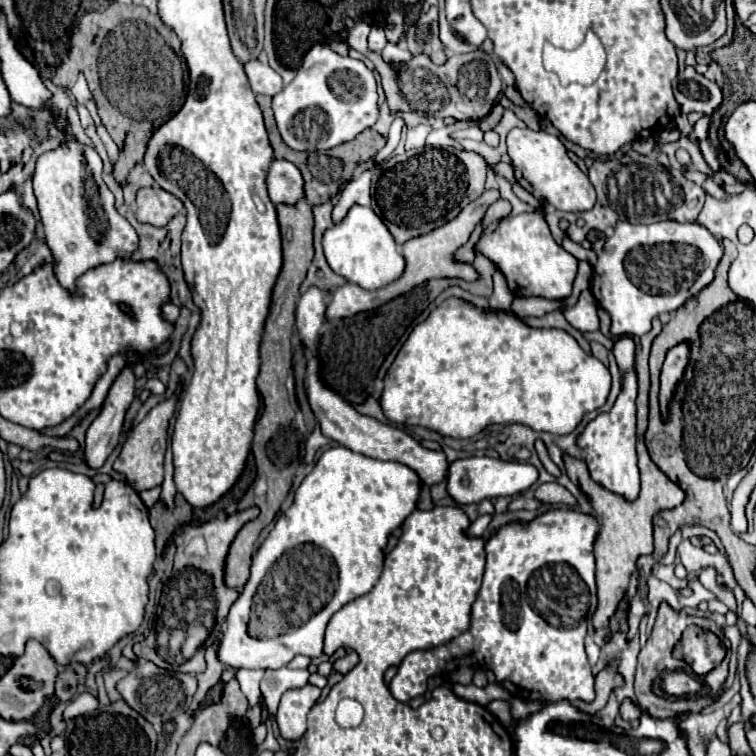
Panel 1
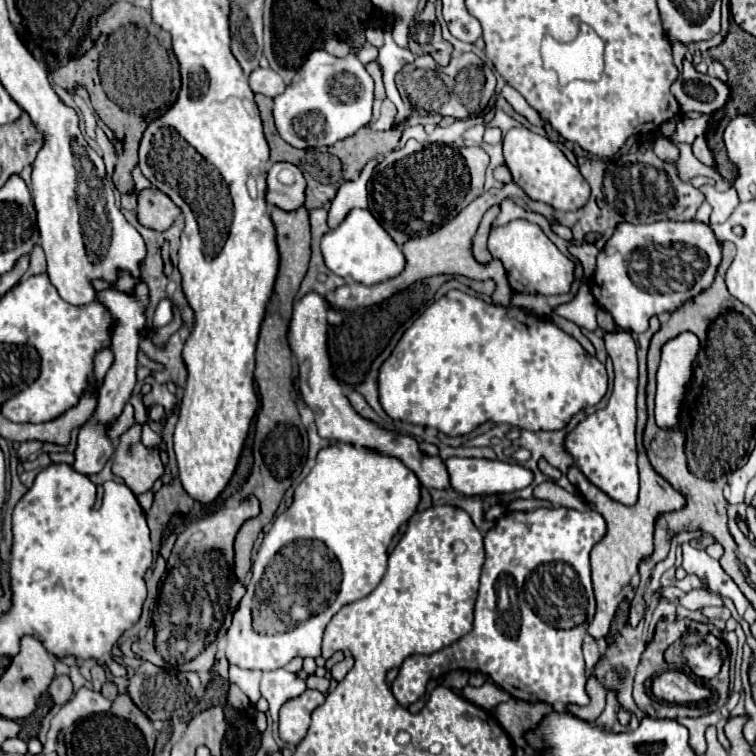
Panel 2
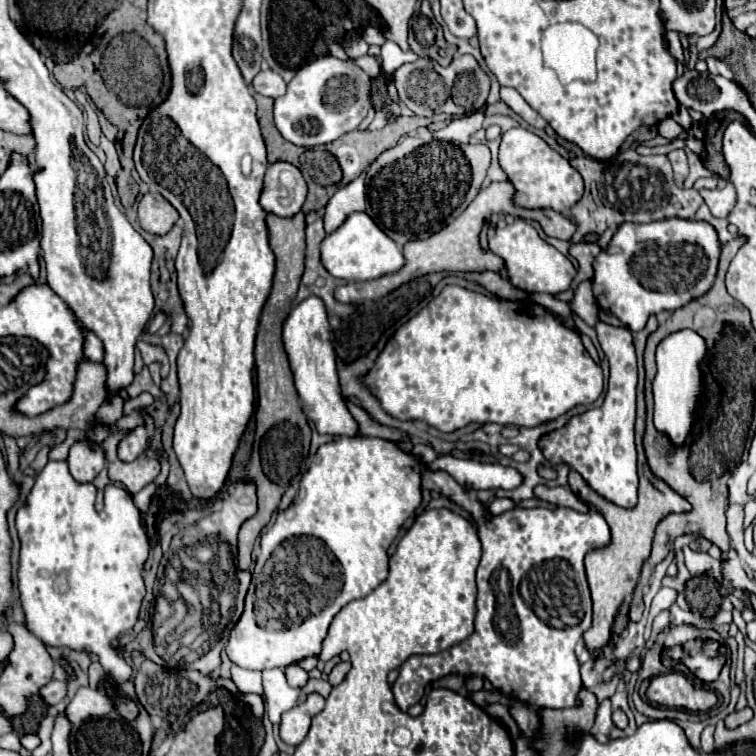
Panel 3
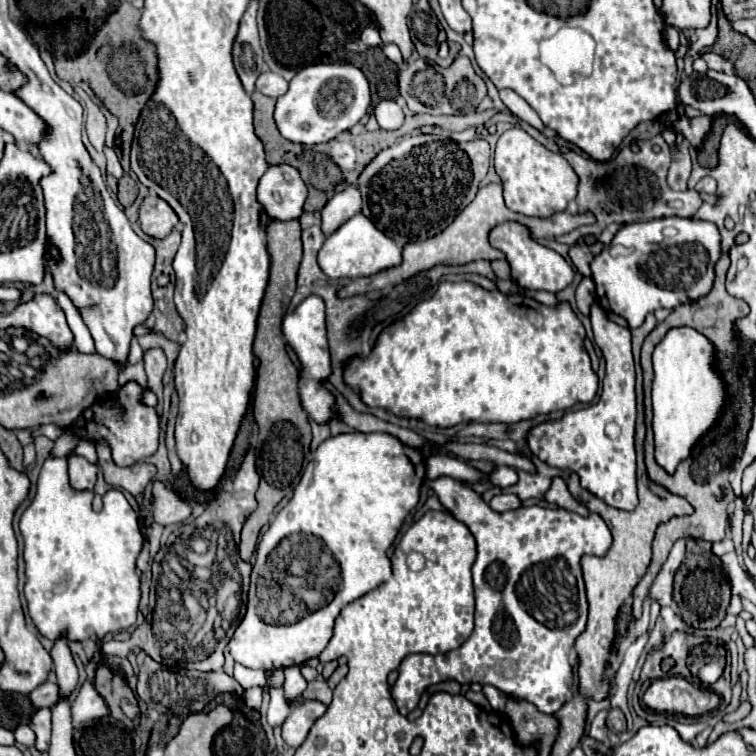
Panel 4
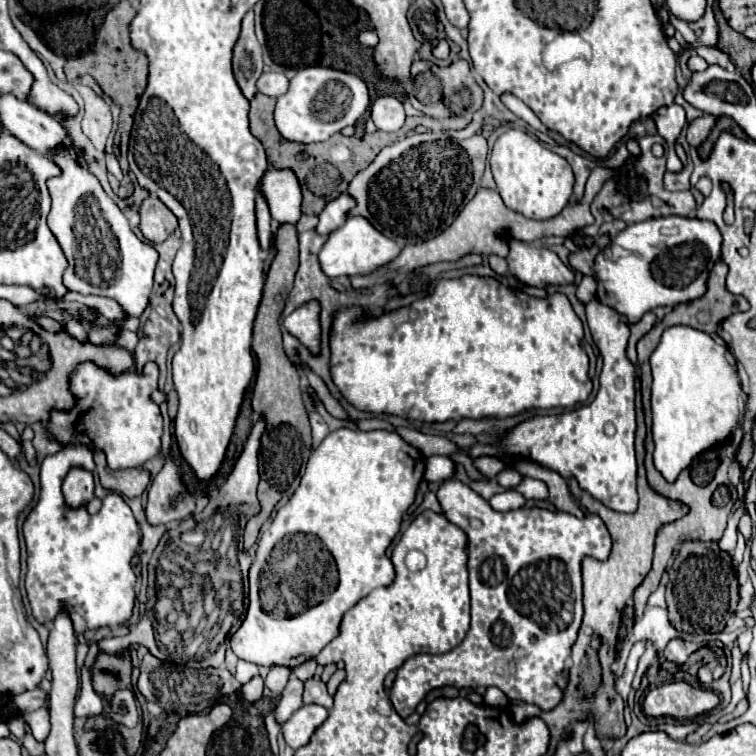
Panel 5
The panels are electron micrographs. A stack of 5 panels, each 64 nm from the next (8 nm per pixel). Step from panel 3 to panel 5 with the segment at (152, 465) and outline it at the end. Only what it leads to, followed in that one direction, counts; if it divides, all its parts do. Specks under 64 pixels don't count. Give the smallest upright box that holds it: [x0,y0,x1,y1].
[94,450,150,498]

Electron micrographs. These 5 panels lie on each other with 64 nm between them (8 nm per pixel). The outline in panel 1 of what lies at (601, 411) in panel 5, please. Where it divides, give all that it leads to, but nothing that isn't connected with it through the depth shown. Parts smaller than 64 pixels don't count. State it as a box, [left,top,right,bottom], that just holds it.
[576,336,640,502]

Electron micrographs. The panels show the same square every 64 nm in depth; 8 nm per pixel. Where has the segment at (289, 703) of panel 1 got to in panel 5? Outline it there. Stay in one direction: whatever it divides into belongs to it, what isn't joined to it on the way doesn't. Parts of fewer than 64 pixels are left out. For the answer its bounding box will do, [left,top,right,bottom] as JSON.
[282,704,328,750]

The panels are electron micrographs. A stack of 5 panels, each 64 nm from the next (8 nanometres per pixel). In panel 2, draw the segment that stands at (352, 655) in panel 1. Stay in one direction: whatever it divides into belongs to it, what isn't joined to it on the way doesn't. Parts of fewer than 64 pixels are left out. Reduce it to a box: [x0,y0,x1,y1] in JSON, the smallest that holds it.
[330,656,354,682]

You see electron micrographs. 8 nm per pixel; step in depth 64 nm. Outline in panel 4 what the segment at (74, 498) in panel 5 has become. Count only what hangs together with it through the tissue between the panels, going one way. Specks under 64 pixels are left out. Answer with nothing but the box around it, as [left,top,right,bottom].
[68,456,98,492]

